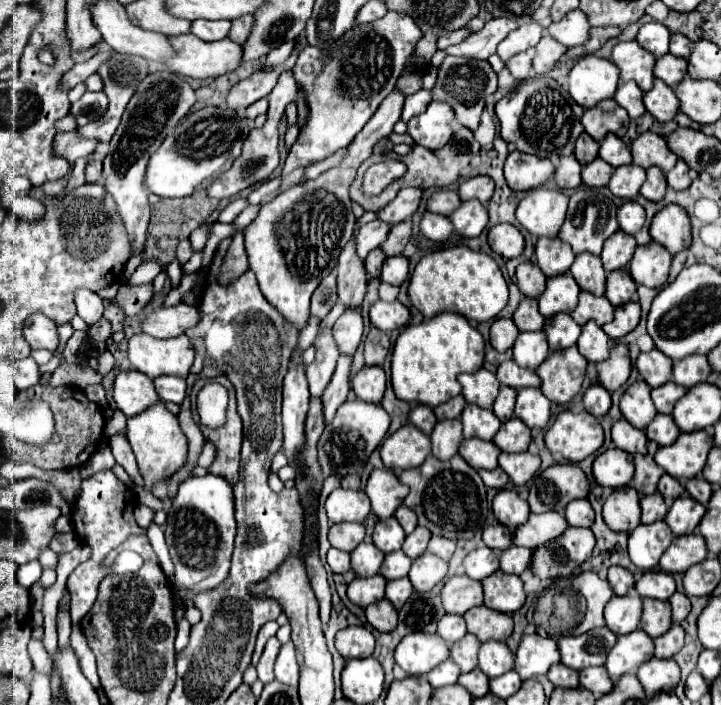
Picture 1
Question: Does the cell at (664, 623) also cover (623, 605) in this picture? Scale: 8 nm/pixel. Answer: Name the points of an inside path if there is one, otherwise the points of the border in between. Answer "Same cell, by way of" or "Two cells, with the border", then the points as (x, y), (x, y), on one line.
Two cells, with the border (639, 629), (639, 623), (643, 612), (643, 604), (641, 597)

